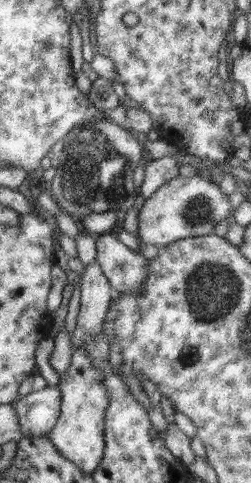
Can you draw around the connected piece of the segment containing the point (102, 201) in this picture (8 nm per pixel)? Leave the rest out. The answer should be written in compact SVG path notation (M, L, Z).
M108 112L103 114L103 119L97 121L89 121L84 125L79 125L75 127L68 136L64 139L64 147L63 147L63 155L61 156L62 161L64 161L64 153L66 153L66 165L60 165L58 168L58 173L54 176L52 182L52 197L55 199L55 202L58 204L58 207L63 210L65 213L69 214L71 217L75 218L76 221L84 218L86 215L90 215L91 213L104 213L111 211L127 211L138 199L138 188L134 186L134 182L132 180L132 175L134 173L134 169L139 165L141 161L142 151L144 146L138 142L137 136L134 133L130 133L130 129L126 130L126 128L122 128L114 122L111 122L110 118L108 118Z

